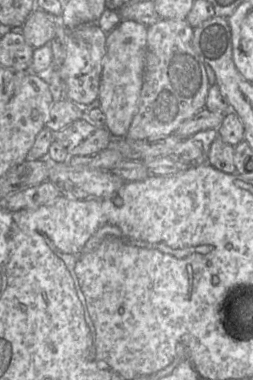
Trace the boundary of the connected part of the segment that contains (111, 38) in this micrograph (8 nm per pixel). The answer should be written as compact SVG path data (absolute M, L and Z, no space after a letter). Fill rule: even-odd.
M132 20L121 22L107 34L106 54L99 85L99 108L106 117L105 127L113 137L125 137L137 111L143 85L147 47L147 26Z

